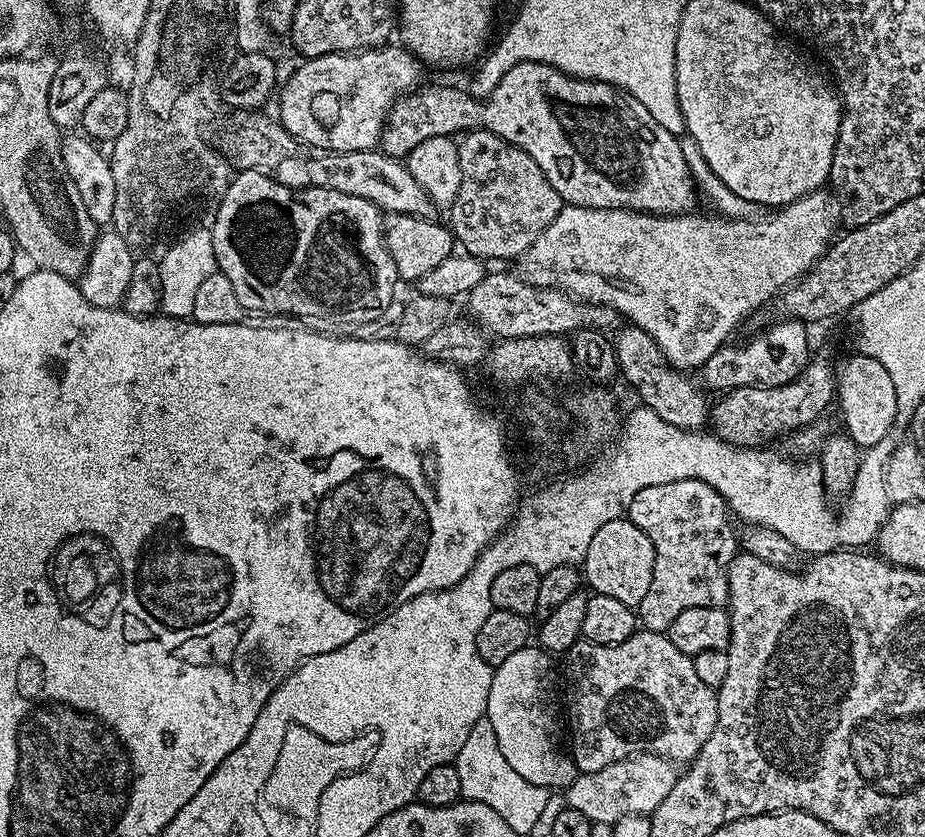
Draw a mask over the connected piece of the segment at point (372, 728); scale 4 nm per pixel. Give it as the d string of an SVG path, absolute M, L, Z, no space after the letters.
M288 720L284 732L280 732L280 748L276 748L276 754L282 756L268 784L268 798L278 806L312 814L322 786L326 786L336 772L360 774L376 758L379 748L384 748L384 728L380 728L380 724L364 724L364 728L356 728L352 736L332 740L332 736L324 736L324 732L316 732L316 728L300 724L300 720Z

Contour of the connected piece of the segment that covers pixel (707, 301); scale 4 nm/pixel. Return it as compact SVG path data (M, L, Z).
M817 190L798 198L794 202L785 204L784 207L769 211L768 216L761 220L757 218L729 218L719 214L712 216L696 216L685 214L682 216L655 216L649 212L632 212L628 208L574 208L565 206L560 209L558 218L538 234L534 241L520 257L518 257L518 275L521 280L532 284L536 288L556 288L569 296L588 301L591 304L603 304L612 307L629 325L650 334L650 338L660 348L662 354L668 359L669 364L677 370L692 370L688 368L703 369L704 363L719 349L729 343L732 331L747 318L751 312L756 312L765 307L772 297L780 295L789 284L795 284L801 276L807 275L816 265L816 261L828 251L833 243L832 236L832 200L827 196L827 191Z

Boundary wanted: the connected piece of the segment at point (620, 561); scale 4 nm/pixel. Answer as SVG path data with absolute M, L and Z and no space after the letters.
M621 518L606 522L590 541L582 576L593 593L606 594L606 598L615 598L617 602L626 602L633 610L639 609L646 590L650 590L650 581L654 579L654 546L632 520Z

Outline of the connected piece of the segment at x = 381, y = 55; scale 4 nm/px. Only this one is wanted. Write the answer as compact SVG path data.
M403 46L392 47L361 48L358 52L335 52L305 59L304 65L285 84L283 81L279 89L279 123L294 139L309 148L321 148L324 152L373 151L380 143L388 112L401 96L413 91L421 83L421 61Z

